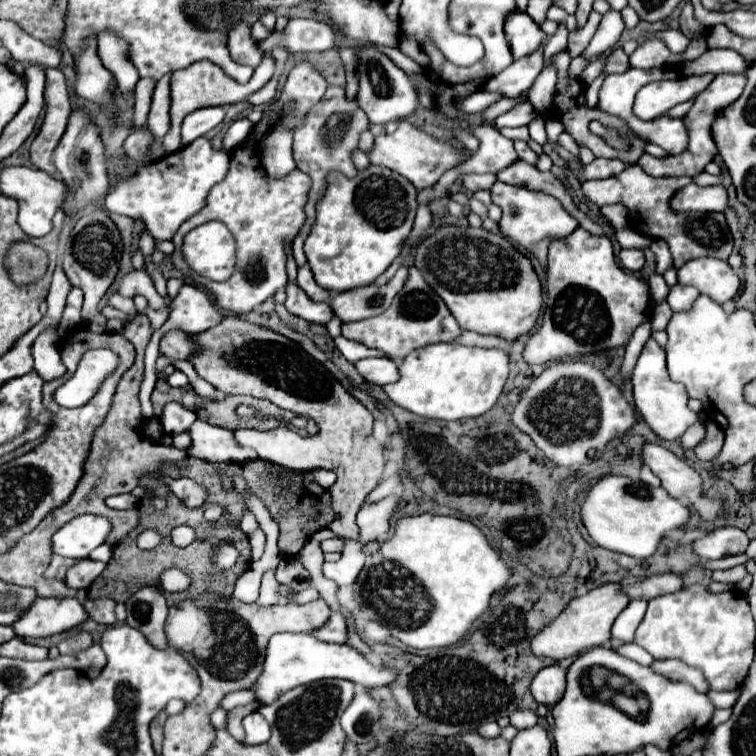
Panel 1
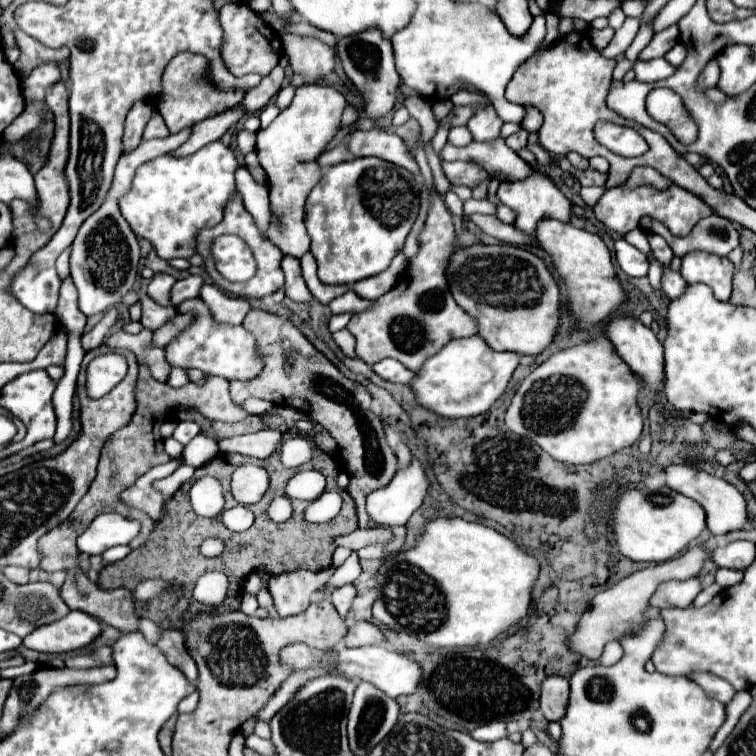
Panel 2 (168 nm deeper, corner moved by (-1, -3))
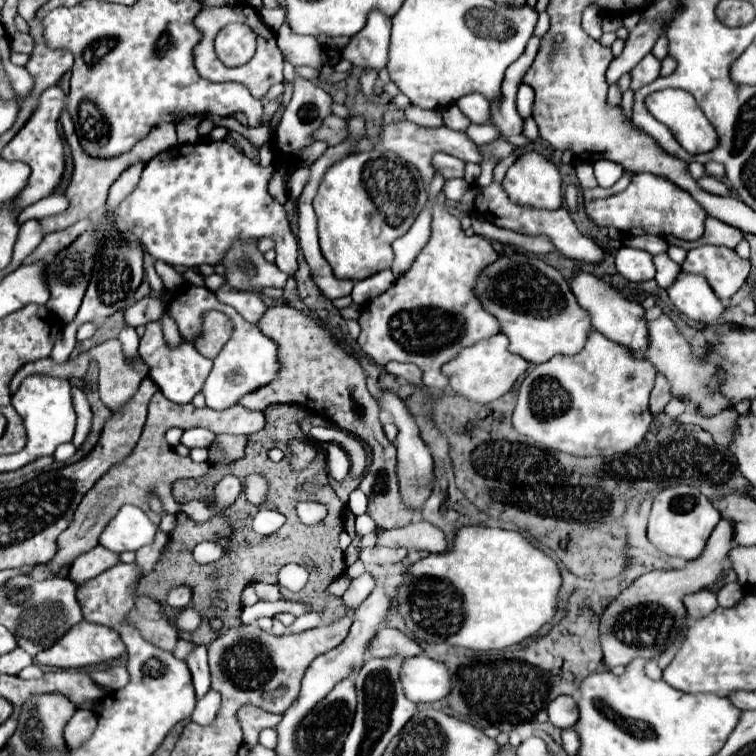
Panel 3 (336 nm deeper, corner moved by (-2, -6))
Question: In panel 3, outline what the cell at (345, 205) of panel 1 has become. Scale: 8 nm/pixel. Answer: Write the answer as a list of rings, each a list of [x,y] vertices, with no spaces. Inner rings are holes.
[[[369,150],[359,154],[349,154],[335,162],[323,176],[317,196],[313,198],[313,208],[319,220],[319,244],[325,260],[331,264],[337,278],[363,280],[393,264],[391,242],[403,236],[415,222],[419,210],[427,200],[425,184],[413,166],[403,164],[393,152]]]

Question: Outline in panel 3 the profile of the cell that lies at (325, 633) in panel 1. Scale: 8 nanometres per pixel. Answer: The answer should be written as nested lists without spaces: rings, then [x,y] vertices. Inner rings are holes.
[[[383,628],[379,630],[379,634],[375,636],[375,640],[371,642],[371,654],[377,658],[387,658],[387,656],[419,656],[423,654],[421,646],[417,644],[417,640],[409,638],[407,634],[395,630],[395,628]]]

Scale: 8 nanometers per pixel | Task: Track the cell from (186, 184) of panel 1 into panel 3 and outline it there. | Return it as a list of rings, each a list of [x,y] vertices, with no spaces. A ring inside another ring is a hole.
[[[227,140],[175,144],[145,164],[137,188],[119,204],[117,216],[153,258],[171,266],[197,268],[201,264],[219,264],[235,240],[257,242],[261,238],[273,238],[277,250],[277,266],[285,274],[293,276],[297,272],[297,240],[293,234],[289,234],[285,208],[267,192],[267,184],[273,172],[273,166],[265,168],[255,164]]]

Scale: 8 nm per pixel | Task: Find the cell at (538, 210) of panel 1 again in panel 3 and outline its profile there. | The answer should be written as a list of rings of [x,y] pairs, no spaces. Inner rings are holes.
[[[539,152],[521,154],[507,170],[503,188],[517,204],[545,210],[555,210],[561,206],[559,170]]]

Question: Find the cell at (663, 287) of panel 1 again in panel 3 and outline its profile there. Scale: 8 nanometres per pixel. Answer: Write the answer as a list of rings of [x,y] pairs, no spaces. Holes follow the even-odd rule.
[[[649,172],[631,176],[631,182],[625,190],[597,198],[593,202],[583,202],[587,218],[591,218],[601,228],[617,228],[623,234],[641,236],[641,234],[655,234],[655,236],[675,236],[681,240],[697,240],[705,232],[705,208],[687,192],[677,188],[671,180],[661,176],[653,176]]]

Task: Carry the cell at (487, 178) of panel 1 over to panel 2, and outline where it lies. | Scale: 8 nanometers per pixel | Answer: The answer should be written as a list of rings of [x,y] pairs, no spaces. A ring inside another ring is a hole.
[[[442,161],[442,169],[444,169],[444,175],[448,177],[448,181],[452,185],[466,185],[470,189],[474,189],[478,183],[482,183],[482,181],[486,181],[490,177],[474,161],[454,161],[454,163]]]

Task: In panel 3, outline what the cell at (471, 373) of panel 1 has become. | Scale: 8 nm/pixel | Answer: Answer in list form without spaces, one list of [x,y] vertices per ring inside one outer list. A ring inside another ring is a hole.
[[[497,334],[489,340],[481,340],[475,346],[461,350],[461,354],[443,368],[443,374],[449,378],[451,392],[481,404],[489,404],[507,394],[515,380],[529,368],[529,362],[517,354],[511,354],[507,346],[509,338],[505,334]]]

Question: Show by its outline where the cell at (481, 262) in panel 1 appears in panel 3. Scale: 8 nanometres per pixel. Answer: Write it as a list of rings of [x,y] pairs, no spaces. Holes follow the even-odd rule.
[[[501,256],[483,270],[475,290],[485,310],[501,322],[501,332],[511,340],[509,350],[527,362],[541,364],[557,354],[579,354],[583,350],[591,330],[589,312],[581,310],[567,280],[539,256]]]

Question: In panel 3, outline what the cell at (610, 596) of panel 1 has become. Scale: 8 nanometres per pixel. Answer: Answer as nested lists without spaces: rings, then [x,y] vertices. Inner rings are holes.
[[[721,520],[713,530],[703,554],[697,560],[687,562],[683,570],[653,570],[637,578],[627,590],[623,590],[603,612],[601,618],[601,646],[605,664],[627,666],[633,658],[657,660],[689,626],[689,616],[683,604],[685,594],[693,594],[701,588],[709,588],[723,576],[723,560],[733,548],[733,524]]]

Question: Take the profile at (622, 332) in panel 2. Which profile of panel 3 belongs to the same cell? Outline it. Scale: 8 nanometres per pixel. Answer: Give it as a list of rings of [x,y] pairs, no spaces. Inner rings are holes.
[[[577,272],[577,274],[573,274],[569,278],[569,288],[575,294],[575,298],[579,300],[579,304],[585,310],[589,310],[595,330],[599,330],[609,340],[627,346],[629,350],[633,350],[633,354],[637,358],[643,358],[643,354],[645,354],[645,350],[649,346],[647,326],[645,326],[647,322],[645,322],[645,316],[643,316],[643,306],[639,306],[637,302],[625,298],[619,288],[603,282],[599,276],[589,274],[589,272]]]

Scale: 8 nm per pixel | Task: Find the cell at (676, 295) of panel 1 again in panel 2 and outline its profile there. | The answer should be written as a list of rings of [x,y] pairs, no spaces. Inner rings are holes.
[[[664,267],[662,291],[668,295],[668,299],[678,299],[686,291],[686,281],[680,277],[680,273],[672,271],[670,267]]]

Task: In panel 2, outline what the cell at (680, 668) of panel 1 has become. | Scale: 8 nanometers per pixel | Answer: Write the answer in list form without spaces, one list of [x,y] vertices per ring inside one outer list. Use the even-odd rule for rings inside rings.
[[[696,671],[692,675],[688,675],[688,679],[692,679],[696,685],[700,685],[704,689],[704,693],[710,697],[710,699],[716,699],[720,703],[728,703],[734,695],[732,691],[732,685],[726,683],[724,679],[712,675],[712,673],[706,673],[706,671]]]

